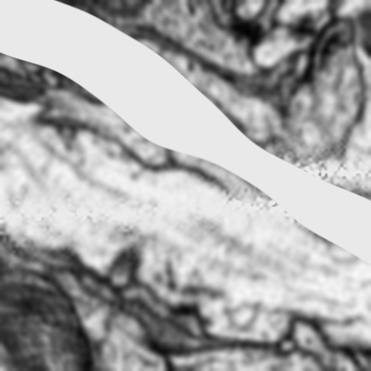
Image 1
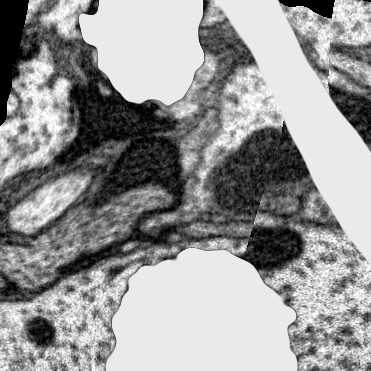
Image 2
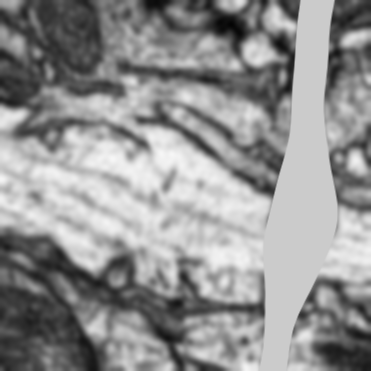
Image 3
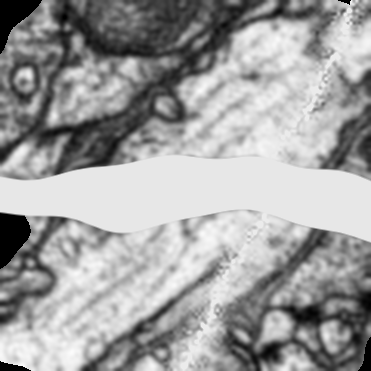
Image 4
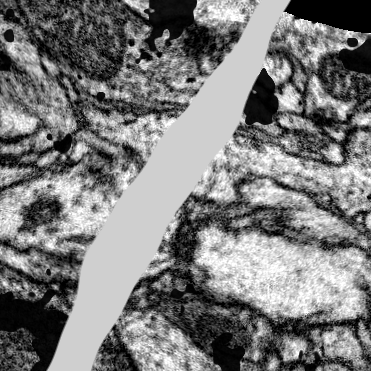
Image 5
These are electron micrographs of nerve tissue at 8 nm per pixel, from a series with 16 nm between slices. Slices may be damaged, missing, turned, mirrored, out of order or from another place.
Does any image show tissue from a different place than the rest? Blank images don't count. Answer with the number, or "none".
2

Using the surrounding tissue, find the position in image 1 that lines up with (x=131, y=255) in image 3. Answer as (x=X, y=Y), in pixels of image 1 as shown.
(x=141, y=241)

